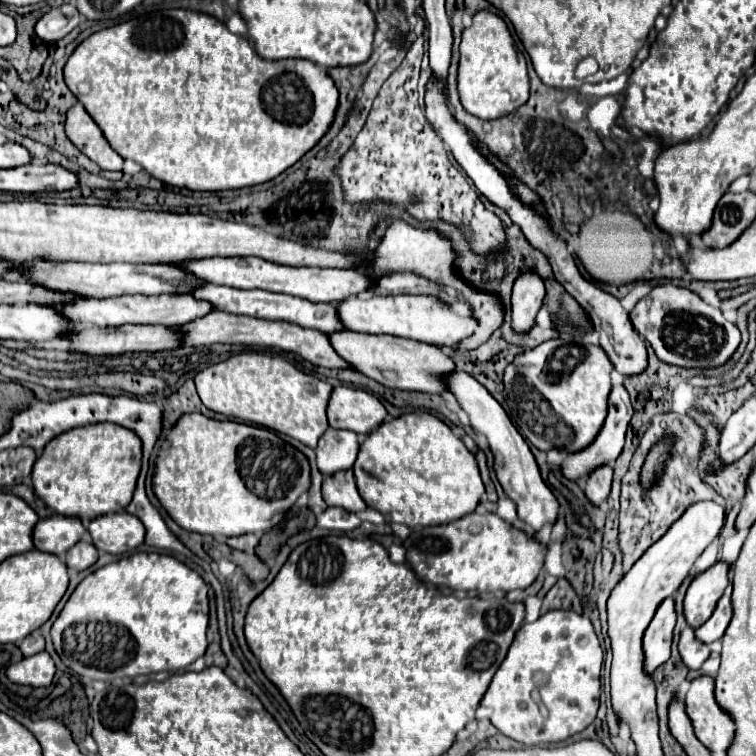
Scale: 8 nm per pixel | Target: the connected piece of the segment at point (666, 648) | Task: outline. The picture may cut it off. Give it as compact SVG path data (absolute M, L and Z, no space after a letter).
M667 597L655 611L655 617L649 623L643 637L647 673L653 673L653 669L667 661L667 657L671 655L673 627L675 627L675 601L673 597Z

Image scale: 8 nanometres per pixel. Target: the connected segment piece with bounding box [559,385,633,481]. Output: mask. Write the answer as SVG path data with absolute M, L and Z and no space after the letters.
M619 385L611 391L609 395L609 413L607 413L607 419L605 419L605 425L601 429L601 433L597 435L595 443L591 443L591 447L579 451L579 453L573 453L571 457L563 459L561 465L559 465L559 471L565 479L571 479L571 481L579 481L581 477L587 477L589 473L593 473L597 467L601 465L609 465L613 463L621 449L623 449L623 443L625 443L625 431L627 431L627 425L631 421L631 415L633 415L633 407L631 407L631 401L629 394L623 385Z

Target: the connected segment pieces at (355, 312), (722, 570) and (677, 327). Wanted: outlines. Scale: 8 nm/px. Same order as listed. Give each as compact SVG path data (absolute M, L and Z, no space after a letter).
M397 295L397 297L347 297L337 305L337 317L347 329L357 329L361 333L389 333L397 337L407 337L431 345L455 345L455 341L461 341L469 337L477 323L473 317L459 317L451 313L447 307L441 305L439 299L427 297L427 295Z
M717 561L705 573L699 573L693 579L685 595L685 619L693 629L701 627L711 617L727 585L729 585L729 565L725 561Z
M675 285L653 287L649 295L637 301L629 317L637 333L651 343L663 363L685 369L721 367L741 343L739 329L721 315L721 309L711 307L697 293Z

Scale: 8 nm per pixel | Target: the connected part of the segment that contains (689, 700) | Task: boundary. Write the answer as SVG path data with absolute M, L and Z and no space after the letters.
M697 677L689 683L689 691L685 695L687 715L693 721L693 729L697 739L707 745L707 749L727 751L733 741L735 727L729 715L725 715L715 703L715 679L713 677Z

